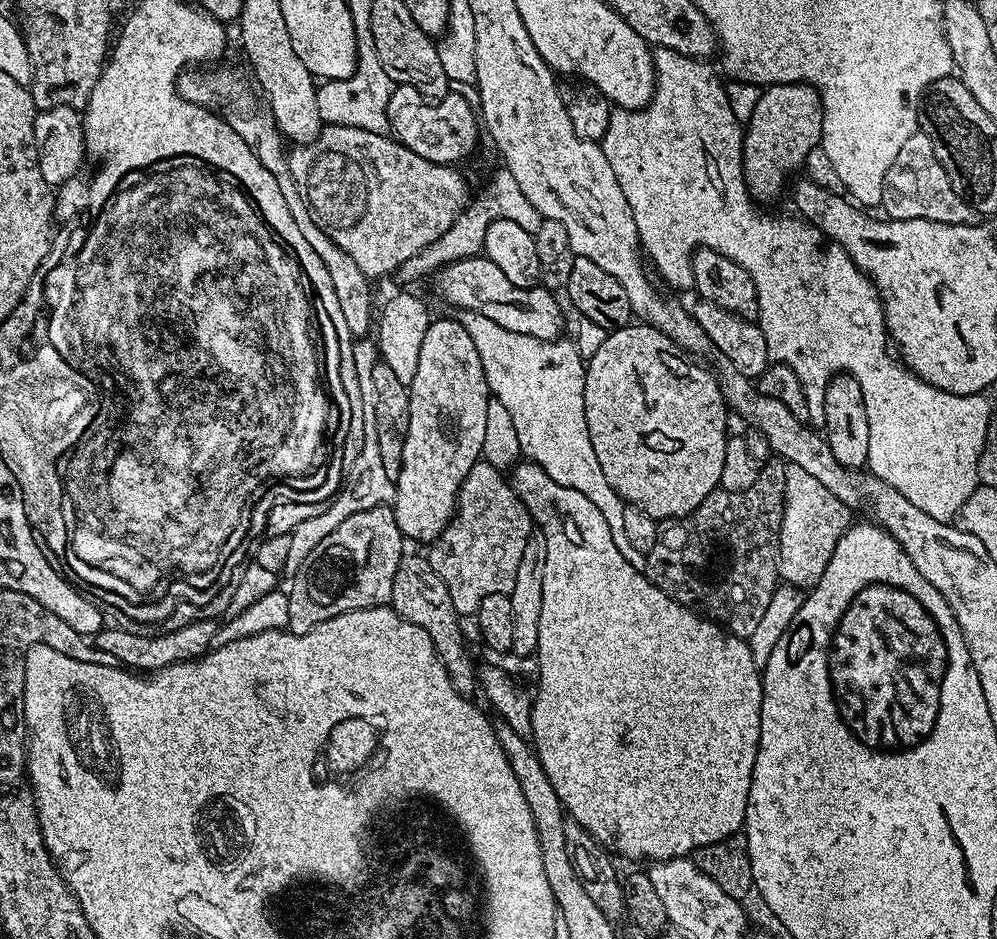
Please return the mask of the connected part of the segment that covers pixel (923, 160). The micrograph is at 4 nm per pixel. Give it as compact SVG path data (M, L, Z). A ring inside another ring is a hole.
M917 130L898 150L894 166L886 170L886 186L882 186L882 212L890 220L926 218L930 222L947 224L979 224L981 213L975 212L954 190L938 154L934 154L934 142L925 132Z

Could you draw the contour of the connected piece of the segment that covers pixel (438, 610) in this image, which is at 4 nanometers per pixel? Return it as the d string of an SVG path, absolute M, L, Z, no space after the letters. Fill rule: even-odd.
M405 554L400 557L398 570L394 574L390 604L402 618L412 622L414 626L420 626L430 636L430 642L434 642L434 650L438 658L452 676L452 685L462 695L471 697L472 691L474 693L477 691L478 680L474 675L474 664L472 668L468 658L468 648L464 645L464 632L460 629L461 617L456 615L454 602L450 602L450 594L442 578L434 574L430 562L423 555Z

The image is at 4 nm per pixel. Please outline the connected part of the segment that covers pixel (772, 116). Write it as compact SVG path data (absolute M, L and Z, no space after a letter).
M773 84L765 87L761 91L758 98L758 106L754 106L754 114L748 121L746 121L746 127L744 128L744 181L748 187L748 192L752 196L753 200L757 202L765 202L764 200L772 200L780 191L784 188L784 176L788 176L792 171L803 169L804 159L810 154L810 150L820 147L820 135L824 129L824 111L820 108L820 96L814 88L809 84Z

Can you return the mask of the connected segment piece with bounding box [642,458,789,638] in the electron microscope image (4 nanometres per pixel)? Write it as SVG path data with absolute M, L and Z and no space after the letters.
M769 458L761 463L758 478L754 478L754 486L733 492L719 487L688 516L659 521L660 533L654 542L654 550L646 553L648 561L642 569L648 581L679 604L707 614L731 635L745 638L752 636L778 586L778 549L788 470L789 465L785 461Z

